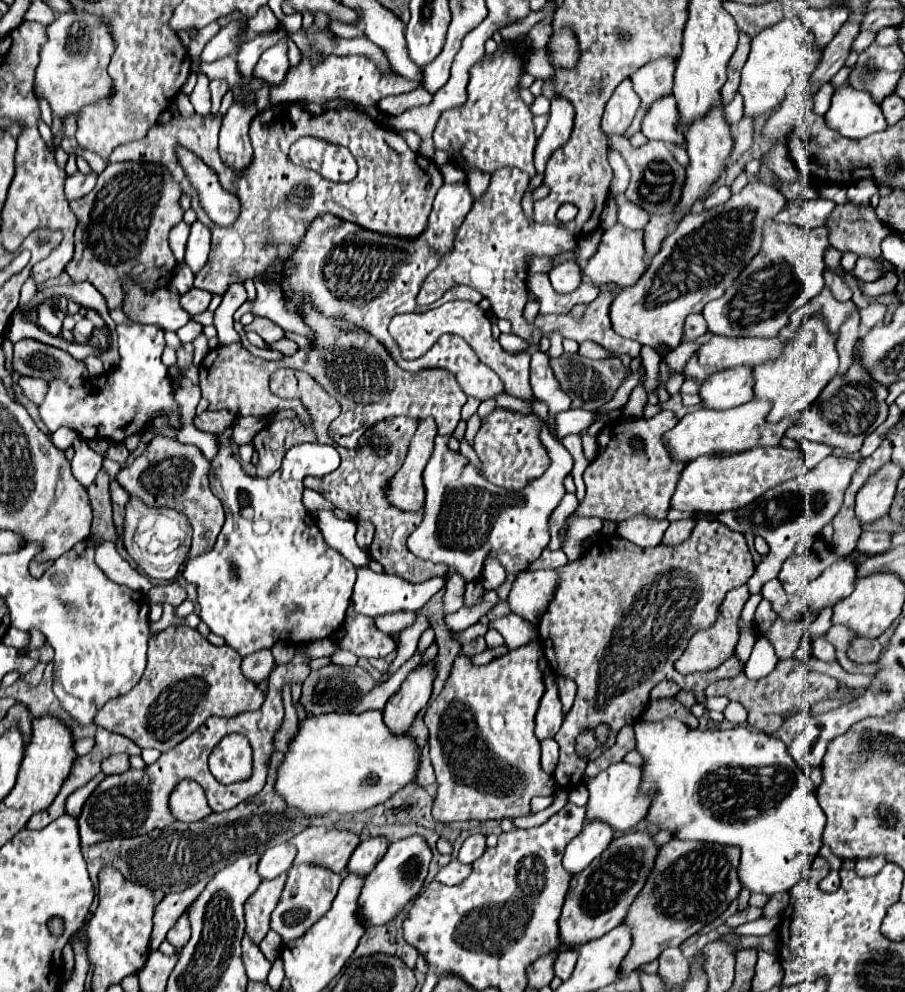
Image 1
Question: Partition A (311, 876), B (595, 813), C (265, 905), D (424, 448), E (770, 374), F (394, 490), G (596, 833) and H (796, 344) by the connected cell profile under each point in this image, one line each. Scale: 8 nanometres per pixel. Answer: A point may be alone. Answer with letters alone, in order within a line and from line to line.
A
B
C
D F
E H
G

